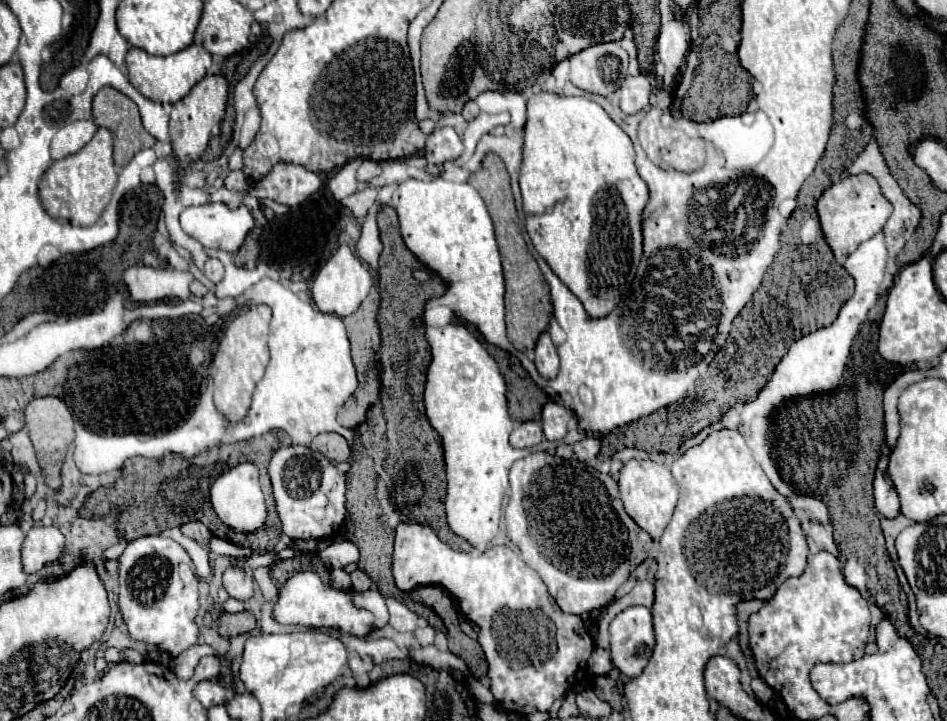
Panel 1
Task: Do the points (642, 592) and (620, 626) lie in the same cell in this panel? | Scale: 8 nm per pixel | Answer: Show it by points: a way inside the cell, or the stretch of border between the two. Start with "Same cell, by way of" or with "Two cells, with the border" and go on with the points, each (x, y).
Two cells, with the border (620, 612), (622, 610), (625, 610), (626, 608), (629, 608), (630, 606), (637, 605), (647, 606), (648, 608), (651, 608)

